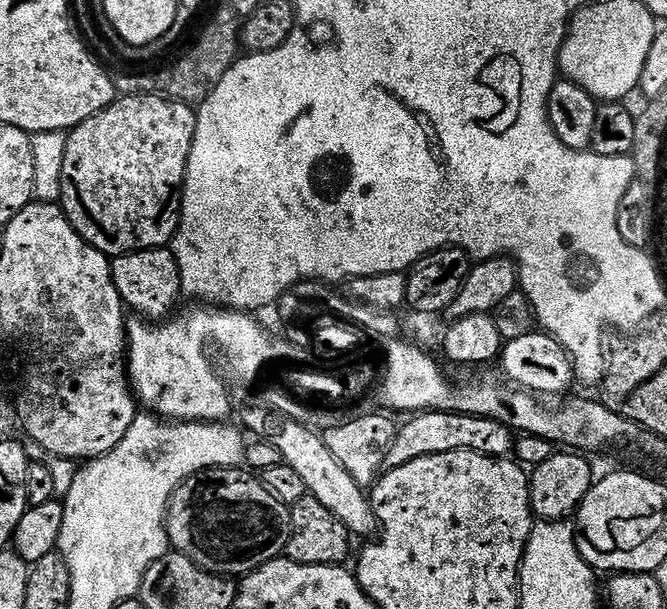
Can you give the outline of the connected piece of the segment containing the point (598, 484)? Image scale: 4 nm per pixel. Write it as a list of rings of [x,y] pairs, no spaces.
[[[624,471],[612,472],[605,480],[597,479],[574,516],[574,523],[580,527],[580,541],[575,541],[574,547],[589,562],[612,564],[619,552],[629,554],[637,545],[638,524],[648,512],[648,484],[644,484],[644,474],[639,471]]]

